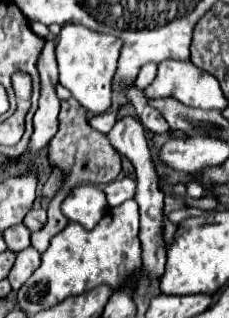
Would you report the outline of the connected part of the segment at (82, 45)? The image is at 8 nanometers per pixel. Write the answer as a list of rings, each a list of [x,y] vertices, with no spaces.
[[[66,25],[58,35],[56,59],[58,59],[60,83],[92,115],[106,113],[112,105],[112,77],[116,73],[120,47],[122,41],[118,41],[118,37],[94,33],[82,25]]]

